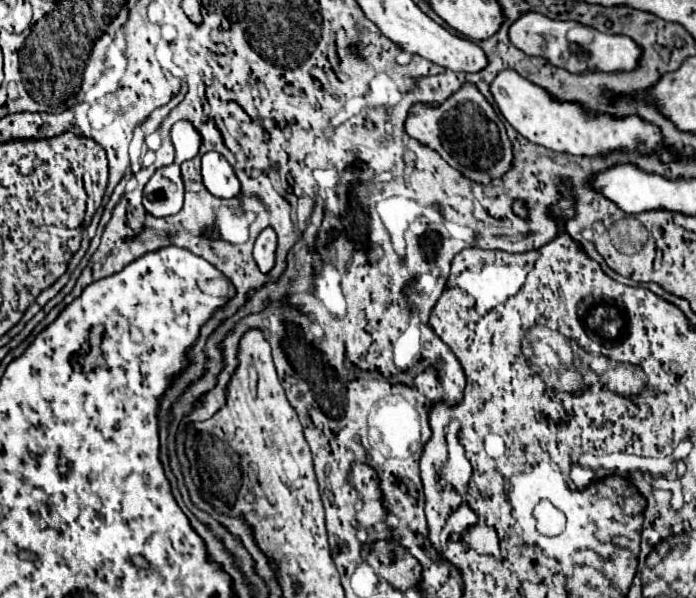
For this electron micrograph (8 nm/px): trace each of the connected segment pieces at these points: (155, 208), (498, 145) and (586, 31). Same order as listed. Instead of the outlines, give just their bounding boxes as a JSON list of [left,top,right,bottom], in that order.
[[144,165,184,217],[404,83,514,183],[510,13,642,73]]

